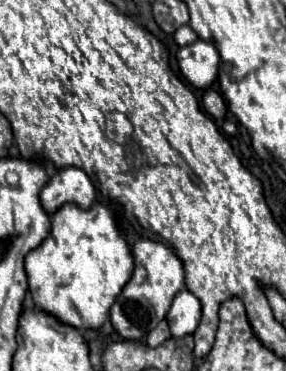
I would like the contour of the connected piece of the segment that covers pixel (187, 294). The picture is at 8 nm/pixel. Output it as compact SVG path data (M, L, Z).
M187 289L179 291L173 299L173 303L171 303L169 313L167 313L167 323L169 323L169 329L171 329L171 337L181 339L185 335L191 335L197 329L199 321L201 321L199 299Z

